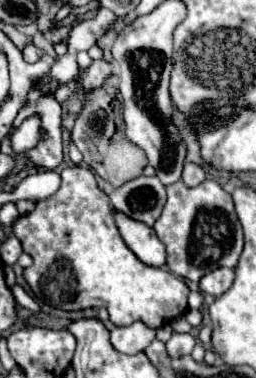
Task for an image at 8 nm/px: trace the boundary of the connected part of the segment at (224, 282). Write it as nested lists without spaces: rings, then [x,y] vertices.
[[[215,269],[215,271],[207,273],[205,277],[201,277],[199,287],[203,293],[219,297],[221,293],[225,293],[233,285],[233,279],[235,279],[233,269]]]

